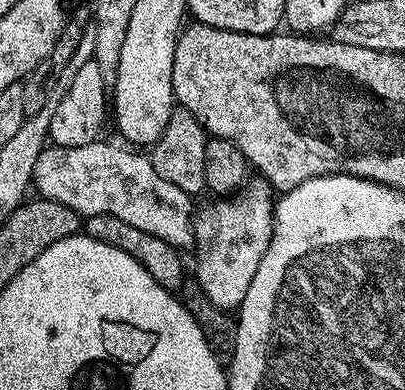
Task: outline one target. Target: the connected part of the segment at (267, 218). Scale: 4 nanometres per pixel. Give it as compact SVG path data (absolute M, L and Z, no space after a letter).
M266 191L240 194L215 198L218 199L215 203L208 204L192 219L192 275L198 278L198 287L206 294L207 301L222 311L241 308L248 285L252 285L252 277L256 277L260 261L274 238L275 200L270 200Z

